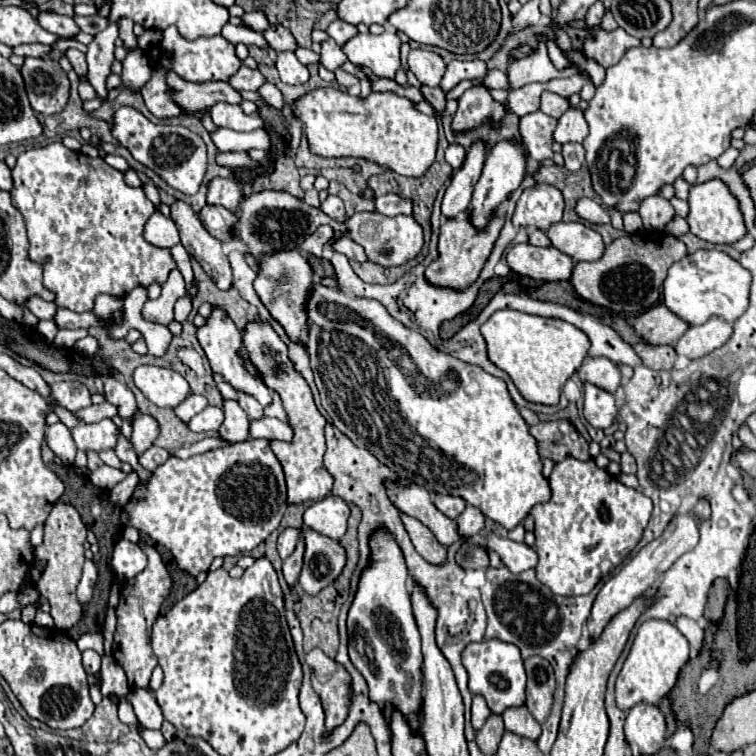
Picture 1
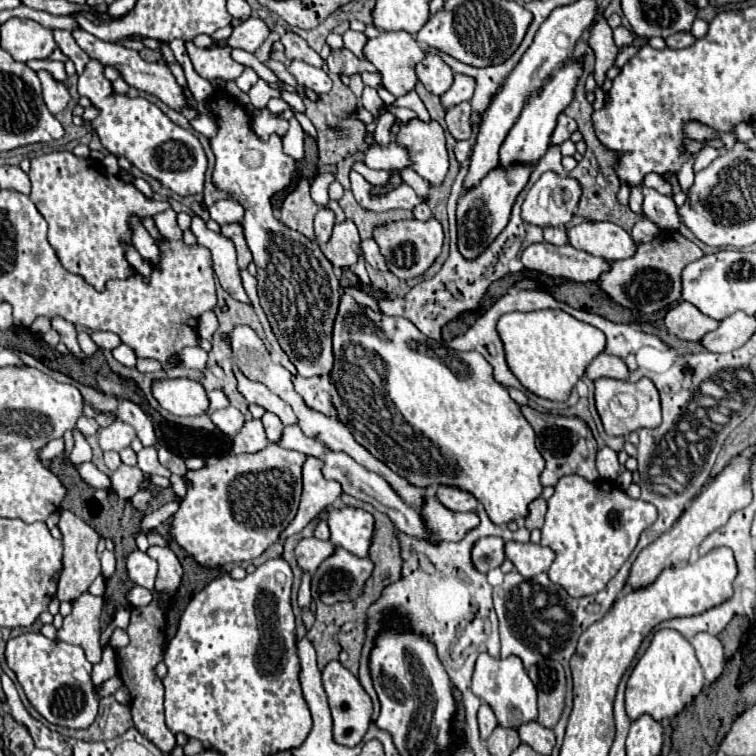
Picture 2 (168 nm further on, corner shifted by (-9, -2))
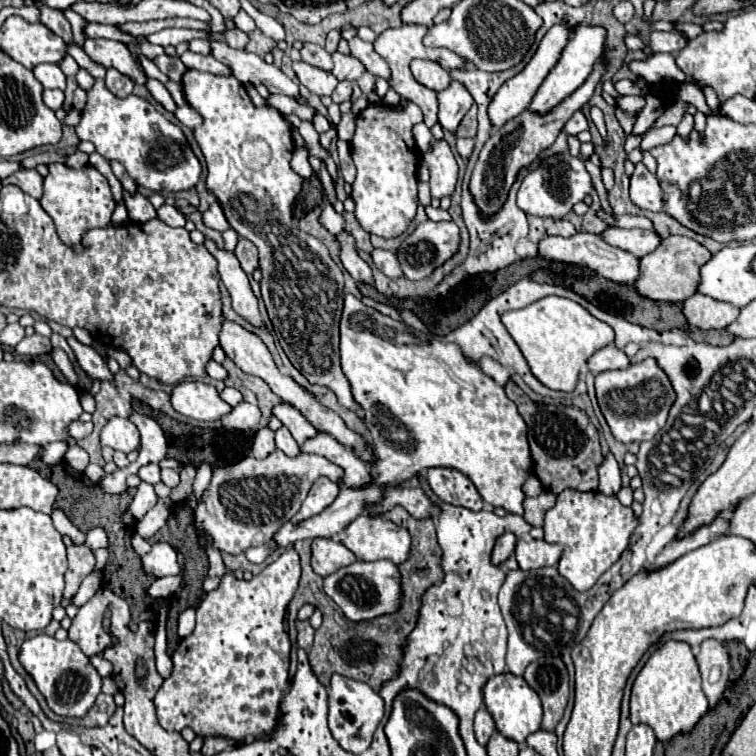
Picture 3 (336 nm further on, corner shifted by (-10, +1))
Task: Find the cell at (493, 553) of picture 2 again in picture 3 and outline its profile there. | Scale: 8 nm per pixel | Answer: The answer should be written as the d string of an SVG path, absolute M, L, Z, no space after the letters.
M502 534L496 544L494 544L494 550L492 550L492 564L502 564L508 556L514 554L514 542L516 542L516 536L514 534Z

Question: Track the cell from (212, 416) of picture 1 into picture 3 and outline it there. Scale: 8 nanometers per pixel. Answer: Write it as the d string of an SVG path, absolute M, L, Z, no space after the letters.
M240 402L222 418L222 426L228 430L254 430L258 428L258 422L260 422L260 410L258 406L248 402Z

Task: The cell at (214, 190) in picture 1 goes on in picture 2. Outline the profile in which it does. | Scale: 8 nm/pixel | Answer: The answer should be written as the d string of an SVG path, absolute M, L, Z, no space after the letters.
M223 199L223 201L217 201L211 209L209 209L209 215L213 221L217 221L219 225L227 225L227 223L241 223L243 219L243 207L233 201L233 199Z

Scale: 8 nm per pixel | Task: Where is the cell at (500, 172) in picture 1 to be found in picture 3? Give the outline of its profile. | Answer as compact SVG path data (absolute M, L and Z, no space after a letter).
M578 24L576 30L574 30L574 34L572 34L572 38L570 38L570 42L568 42L568 46L562 52L562 58L550 70L550 74L546 76L546 80L542 82L542 86L534 94L528 110L530 112L538 112L538 114L548 114L558 104L562 104L572 92L576 92L586 82L586 78L594 70L596 62L600 60L600 56L604 52L604 38L606 38L606 30L604 28L590 26L590 24Z

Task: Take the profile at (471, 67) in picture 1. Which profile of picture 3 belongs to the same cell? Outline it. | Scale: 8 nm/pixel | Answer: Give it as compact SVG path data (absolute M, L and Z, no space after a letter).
M452 80L450 86L442 92L438 92L438 122L442 128L456 132L460 120L468 112L468 108L474 104L470 92L462 82Z

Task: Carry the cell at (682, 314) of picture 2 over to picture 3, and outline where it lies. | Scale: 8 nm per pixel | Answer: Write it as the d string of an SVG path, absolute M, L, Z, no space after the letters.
M694 294L688 300L684 300L684 316L686 322L692 328L698 330L722 330L734 318L738 318L740 310L726 304L726 302L714 302L714 298L704 296L704 294Z

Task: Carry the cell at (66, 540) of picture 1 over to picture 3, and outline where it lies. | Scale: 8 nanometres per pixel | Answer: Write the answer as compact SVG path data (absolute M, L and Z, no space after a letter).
M72 544L68 548L68 570L66 570L66 588L64 588L64 598L72 598L82 580L94 570L96 558L94 552L86 544Z

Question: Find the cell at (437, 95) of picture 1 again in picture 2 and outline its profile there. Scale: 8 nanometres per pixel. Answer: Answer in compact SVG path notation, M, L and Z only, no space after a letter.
M465 101L447 111L447 129L455 141L471 139L471 105Z

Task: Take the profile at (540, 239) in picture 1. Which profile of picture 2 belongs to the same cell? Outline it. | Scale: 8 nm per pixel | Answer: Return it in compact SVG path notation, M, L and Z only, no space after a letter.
M545 227L545 241L553 245L567 245L567 231L563 227Z

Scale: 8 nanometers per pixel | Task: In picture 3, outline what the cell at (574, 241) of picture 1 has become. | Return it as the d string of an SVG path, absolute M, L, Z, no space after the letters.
M608 226L604 232L600 232L600 238L606 240L610 246L616 246L638 258L646 256L662 240L652 230L626 230L626 228L616 228L616 226Z

